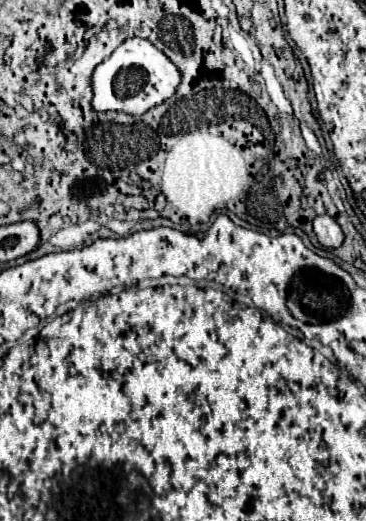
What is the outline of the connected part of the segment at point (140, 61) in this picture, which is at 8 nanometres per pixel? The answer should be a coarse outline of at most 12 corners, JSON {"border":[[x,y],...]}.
{"border":[[131,37],[97,65],[93,109],[143,115],[181,71]]}

